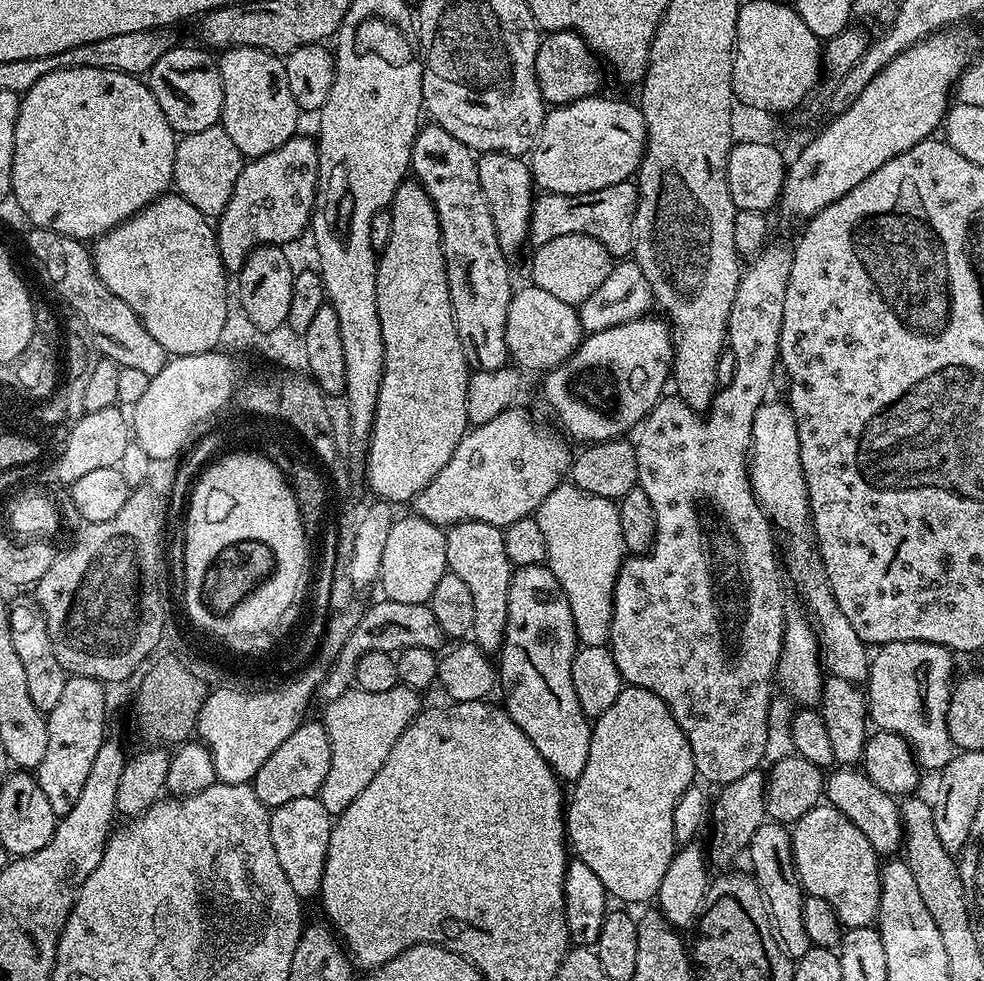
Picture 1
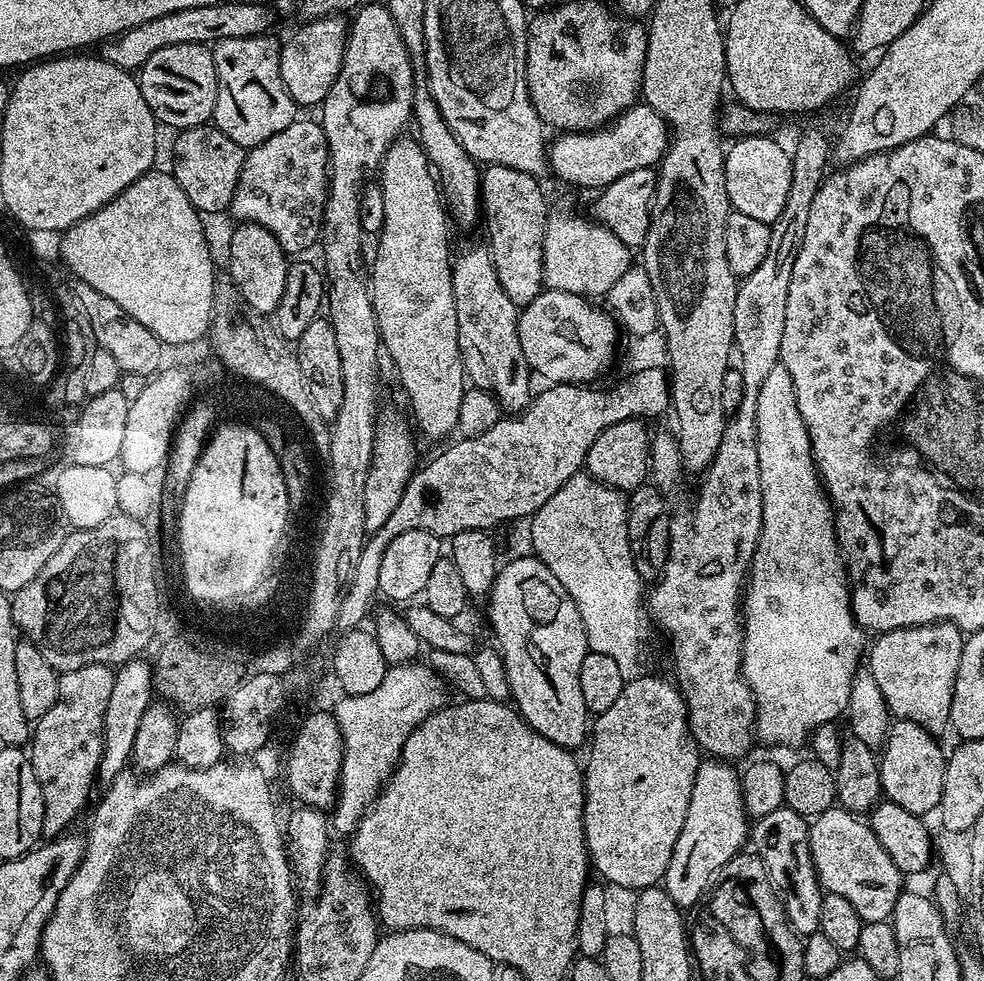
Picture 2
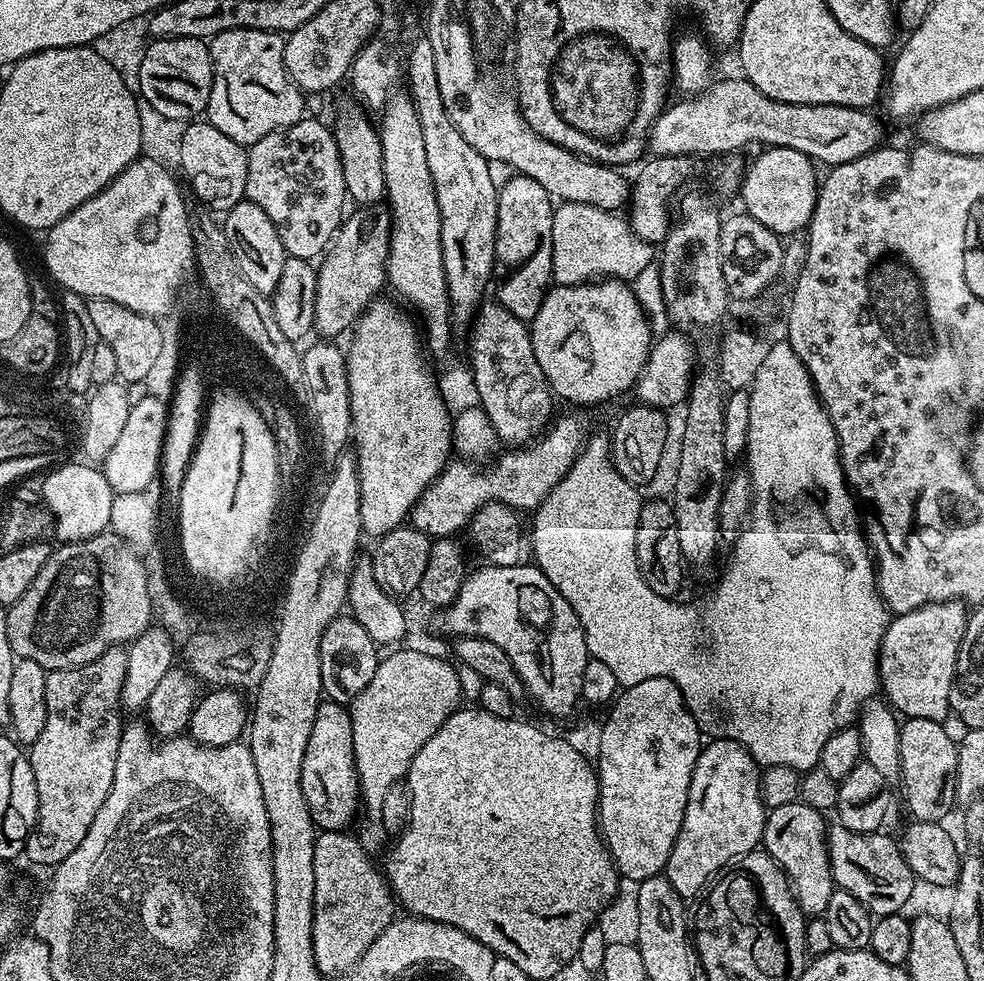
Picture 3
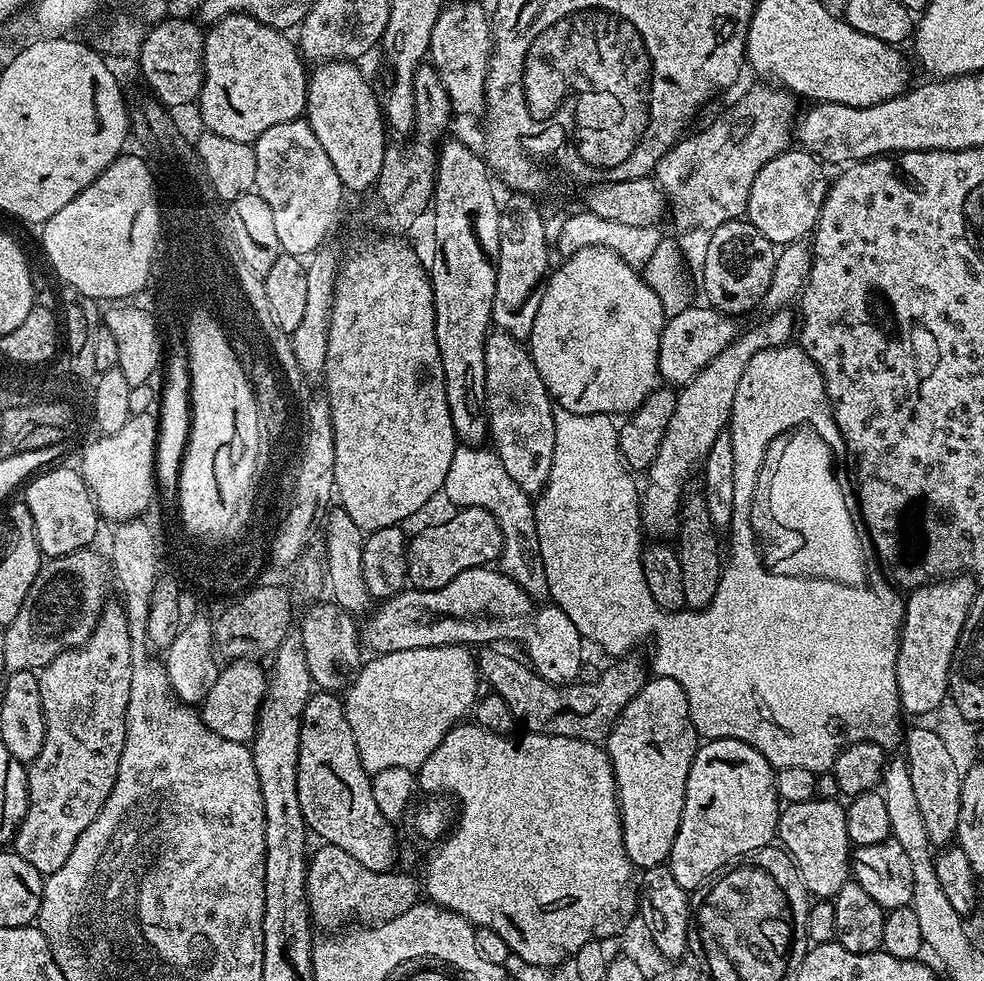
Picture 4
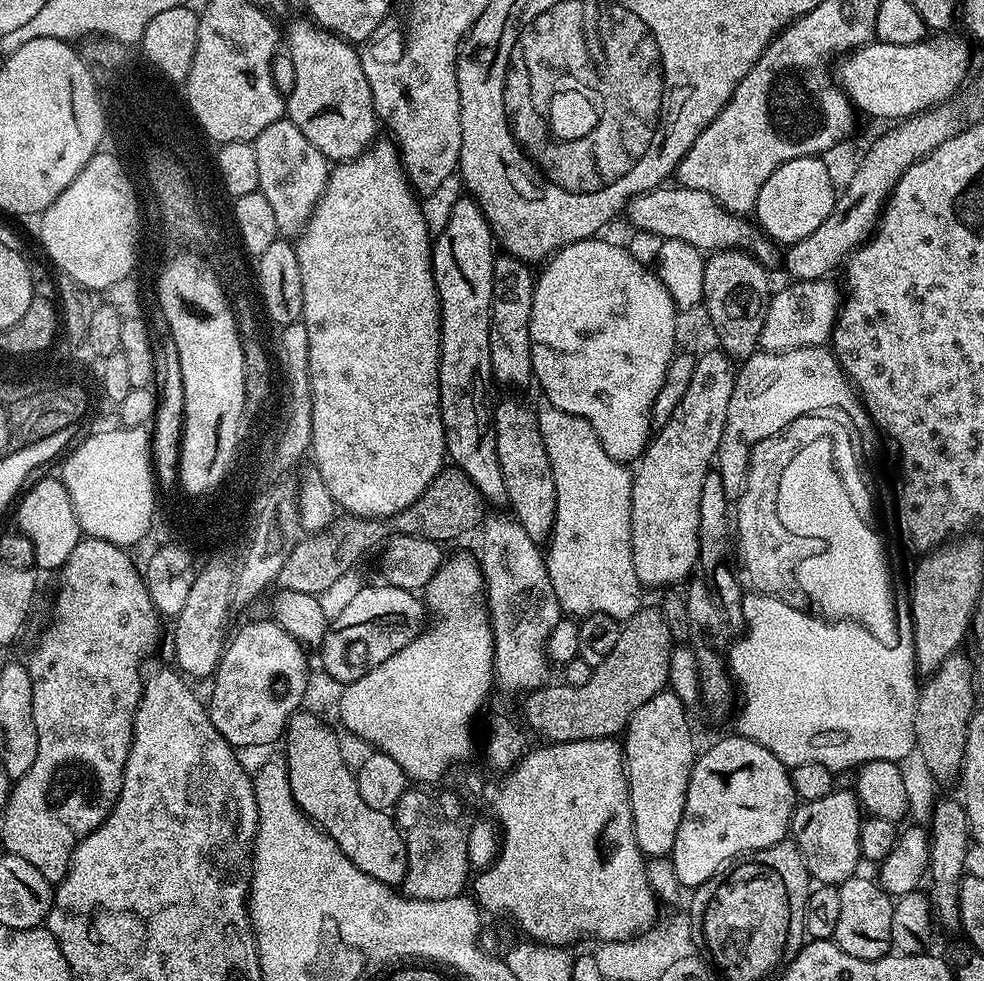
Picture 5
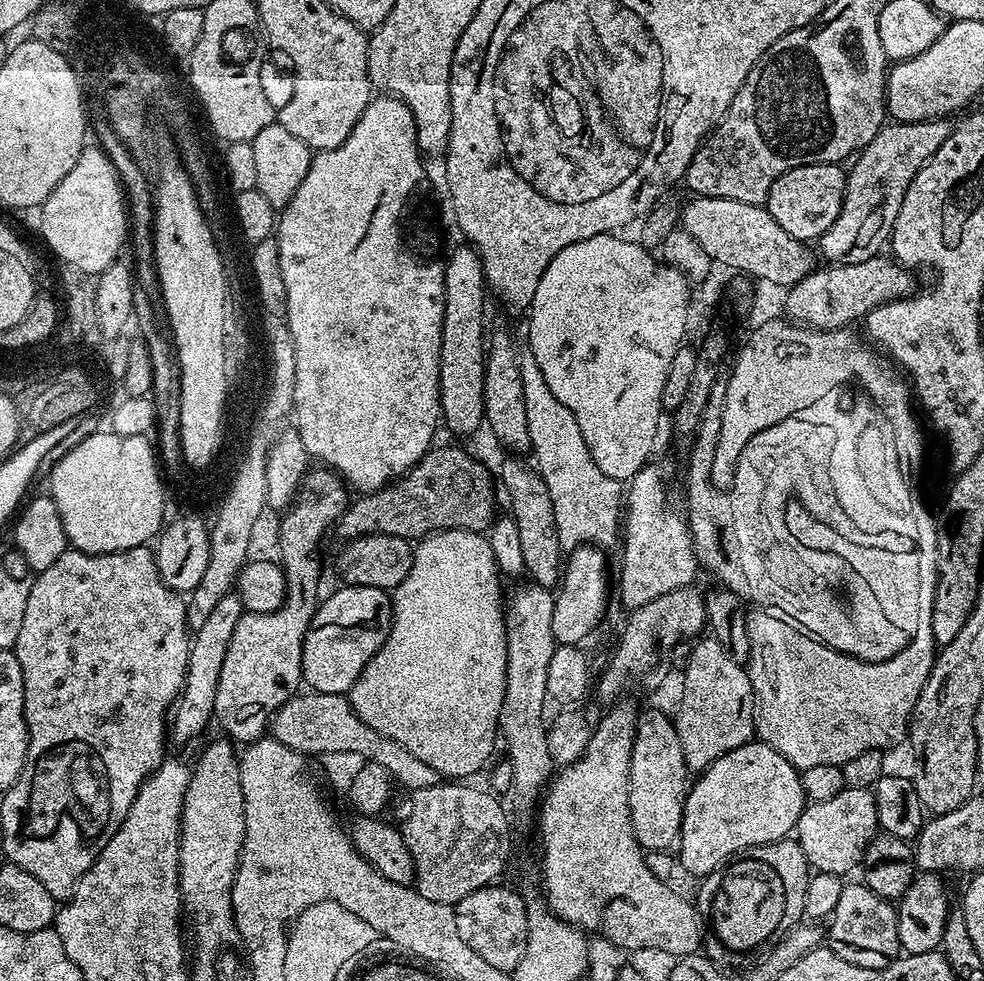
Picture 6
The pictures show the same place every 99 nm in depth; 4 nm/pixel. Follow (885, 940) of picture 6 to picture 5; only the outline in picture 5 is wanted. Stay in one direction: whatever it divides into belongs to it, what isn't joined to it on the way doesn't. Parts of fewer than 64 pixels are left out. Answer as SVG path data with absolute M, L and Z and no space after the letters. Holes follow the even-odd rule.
M863 874L851 876L849 880L843 880L838 886L842 907L840 907L838 926L834 937L836 945L850 958L862 958L863 960L877 960L889 955L892 947L892 906L893 897L889 896L875 879L872 880Z

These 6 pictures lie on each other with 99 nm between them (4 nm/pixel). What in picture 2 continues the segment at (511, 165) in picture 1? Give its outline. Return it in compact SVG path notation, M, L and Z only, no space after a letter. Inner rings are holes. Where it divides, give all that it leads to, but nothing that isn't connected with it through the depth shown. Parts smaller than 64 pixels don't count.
M487 165L480 178L480 195L482 197L482 216L488 219L488 241L486 247L492 253L494 270L498 274L498 282L502 282L502 290L506 290L506 298L517 306L534 302L538 294L545 291L543 274L543 240L547 226L550 206L544 201L544 192L540 189L541 181L530 174L522 174L522 170L510 170L510 166Z

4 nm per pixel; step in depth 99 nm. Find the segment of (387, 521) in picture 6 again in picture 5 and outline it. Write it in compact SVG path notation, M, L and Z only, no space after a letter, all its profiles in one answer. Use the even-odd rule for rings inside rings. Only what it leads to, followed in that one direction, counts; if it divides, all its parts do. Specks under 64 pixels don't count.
M445 468L434 482L406 510L391 517L395 533L406 536L422 536L429 540L445 542L452 540L483 523L486 516L486 501L472 480L457 468ZM351 514L335 517L327 528L302 537L293 550L288 552L286 562L282 564L282 569L279 570L277 587L281 591L288 589L315 596L322 595L322 592L328 591L366 552L376 545L377 547L383 545L389 539L392 530L389 530L387 524L389 523L385 519L379 517L366 519L364 516L353 516Z

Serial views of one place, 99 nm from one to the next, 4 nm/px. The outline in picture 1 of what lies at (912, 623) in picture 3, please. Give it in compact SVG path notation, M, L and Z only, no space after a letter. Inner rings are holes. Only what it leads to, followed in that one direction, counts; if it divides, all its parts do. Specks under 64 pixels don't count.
M890 642L879 645L870 660L868 678L866 681L866 699L871 723L879 731L893 732L907 740L916 756L916 763L921 769L941 770L954 755L954 745L948 727L946 714L948 703L952 697L954 675L952 676L952 660L954 653L946 646L938 646L934 642Z

